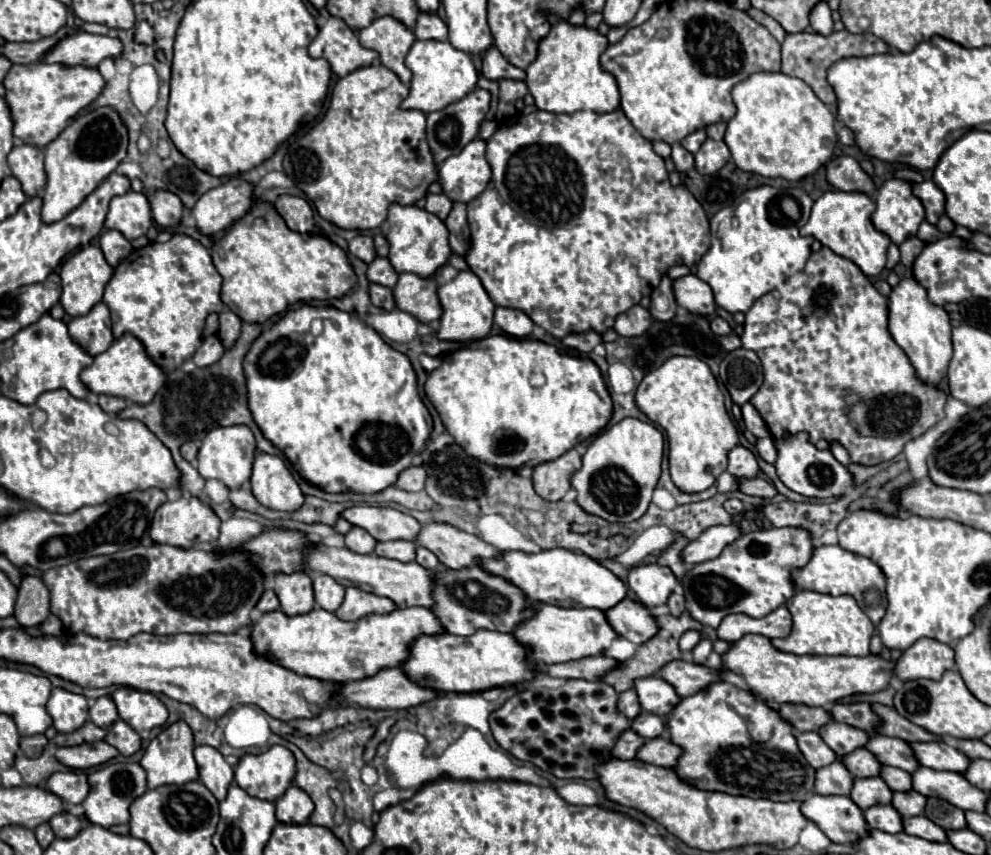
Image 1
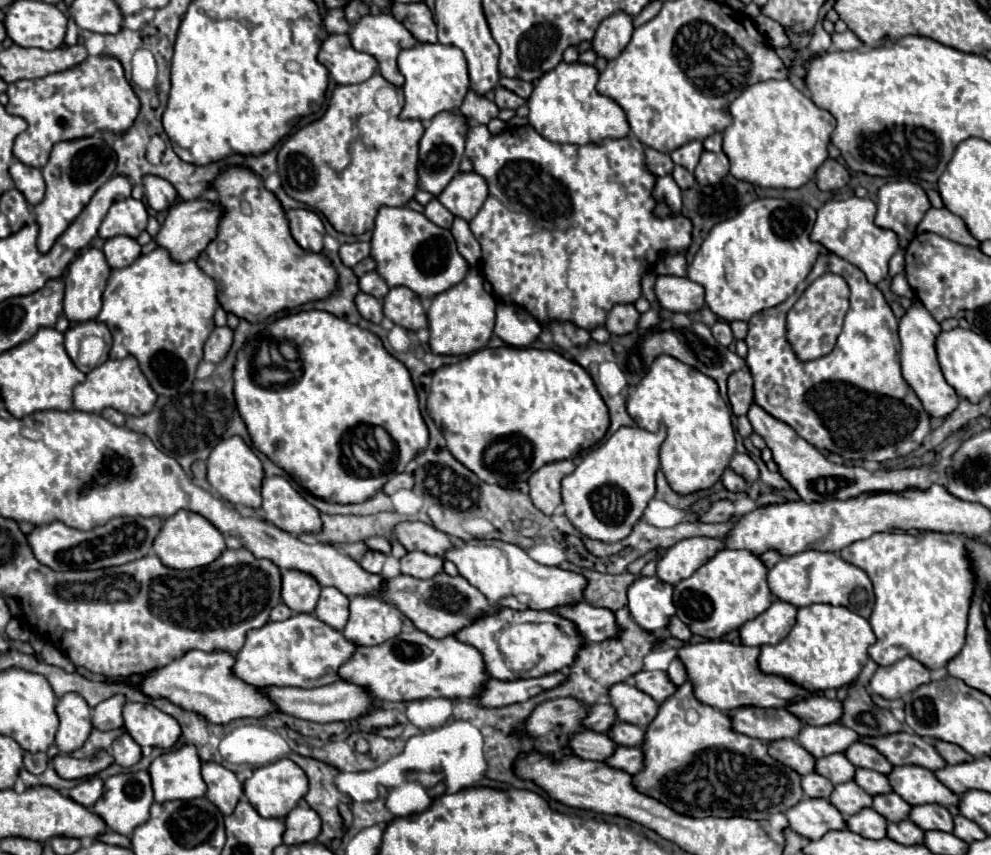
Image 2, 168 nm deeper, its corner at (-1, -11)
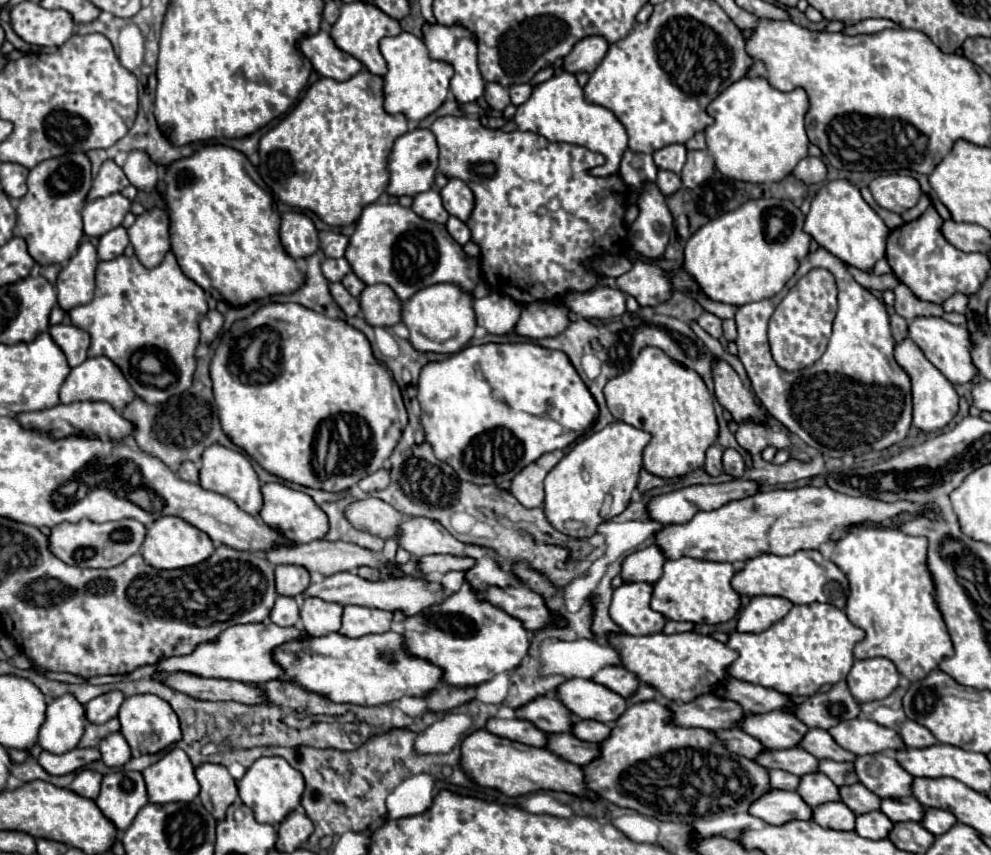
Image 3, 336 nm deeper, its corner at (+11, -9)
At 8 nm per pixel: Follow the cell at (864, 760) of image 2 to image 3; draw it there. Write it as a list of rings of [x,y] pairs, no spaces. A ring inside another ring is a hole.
[[[812,728],[810,734],[806,734],[806,738],[800,742],[800,746],[820,760],[824,760],[824,758],[836,760],[836,762],[854,762],[856,760],[856,756],[852,752],[848,752],[836,744],[836,740],[828,734],[828,730]]]

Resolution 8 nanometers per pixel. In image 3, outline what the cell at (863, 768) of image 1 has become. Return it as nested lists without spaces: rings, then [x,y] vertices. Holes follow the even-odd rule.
[[[794,748],[794,750],[766,750],[756,758],[758,764],[766,766],[768,770],[780,768],[796,776],[806,776],[806,774],[816,774],[818,772],[818,758],[806,752],[804,748]]]

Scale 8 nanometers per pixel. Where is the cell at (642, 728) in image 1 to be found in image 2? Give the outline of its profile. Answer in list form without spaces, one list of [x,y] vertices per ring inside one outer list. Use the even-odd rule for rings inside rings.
[[[616,722],[614,728],[610,728],[608,736],[620,744],[620,746],[638,746],[644,740],[644,730],[640,730],[634,724],[626,724],[626,722]]]

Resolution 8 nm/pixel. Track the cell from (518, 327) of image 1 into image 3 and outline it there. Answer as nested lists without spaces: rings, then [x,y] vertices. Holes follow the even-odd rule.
[[[494,292],[486,298],[474,300],[474,312],[476,312],[476,322],[484,326],[486,332],[504,336],[512,332],[514,326],[518,324],[522,308],[510,296]]]

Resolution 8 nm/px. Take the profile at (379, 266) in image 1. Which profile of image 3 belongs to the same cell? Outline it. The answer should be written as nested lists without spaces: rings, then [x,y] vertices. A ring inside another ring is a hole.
[[[352,272],[344,276],[342,284],[344,284],[344,288],[346,288],[354,298],[358,298],[358,296],[360,296],[360,292],[364,290],[364,286],[366,286],[366,284],[364,284],[356,274],[352,274]]]

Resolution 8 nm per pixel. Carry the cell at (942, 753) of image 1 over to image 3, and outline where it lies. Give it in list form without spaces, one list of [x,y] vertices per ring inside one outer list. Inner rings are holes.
[[[854,718],[850,722],[840,722],[834,726],[834,730],[828,730],[832,738],[846,750],[850,750],[856,756],[864,754],[876,754],[884,750],[904,750],[906,744],[902,736],[896,730],[884,728],[876,722]]]

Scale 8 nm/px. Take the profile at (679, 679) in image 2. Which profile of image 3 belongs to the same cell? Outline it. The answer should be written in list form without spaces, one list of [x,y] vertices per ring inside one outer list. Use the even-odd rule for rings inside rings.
[[[644,682],[640,684],[640,688],[638,688],[638,692],[632,696],[632,698],[628,698],[628,702],[644,702],[644,700],[652,700],[654,696],[656,696],[656,688],[652,688],[652,686],[646,686]]]

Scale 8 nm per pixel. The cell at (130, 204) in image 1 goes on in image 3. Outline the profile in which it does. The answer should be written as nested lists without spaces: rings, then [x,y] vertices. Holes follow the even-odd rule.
[[[110,194],[88,202],[82,212],[84,234],[86,236],[104,236],[108,230],[118,228],[124,216],[130,212],[130,200],[122,194]]]

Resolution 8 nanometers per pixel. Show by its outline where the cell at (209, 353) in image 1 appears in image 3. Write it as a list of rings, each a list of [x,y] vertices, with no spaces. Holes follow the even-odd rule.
[[[210,310],[200,322],[200,344],[212,344],[222,330],[224,316],[218,310]]]

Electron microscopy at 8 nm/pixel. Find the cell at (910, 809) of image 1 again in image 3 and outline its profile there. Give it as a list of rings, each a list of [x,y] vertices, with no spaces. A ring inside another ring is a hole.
[[[860,782],[852,786],[842,786],[840,796],[842,796],[842,802],[856,814],[868,814],[872,810],[878,810],[882,802],[874,792],[870,792]]]

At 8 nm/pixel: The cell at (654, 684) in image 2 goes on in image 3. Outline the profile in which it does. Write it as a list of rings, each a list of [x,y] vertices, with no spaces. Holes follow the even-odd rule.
[[[624,666],[602,668],[592,680],[604,684],[606,688],[610,688],[612,692],[616,692],[616,694],[620,694],[624,698],[630,698],[632,694],[636,694],[636,690],[640,686],[638,676],[634,672],[630,672],[630,670],[626,670]]]

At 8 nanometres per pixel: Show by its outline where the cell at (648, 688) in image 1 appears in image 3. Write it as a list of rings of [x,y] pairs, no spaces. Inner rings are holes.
[[[572,678],[564,682],[556,696],[564,702],[564,706],[580,720],[598,720],[604,724],[612,724],[618,720],[626,708],[628,700],[620,694],[614,694],[610,688],[584,678]]]

